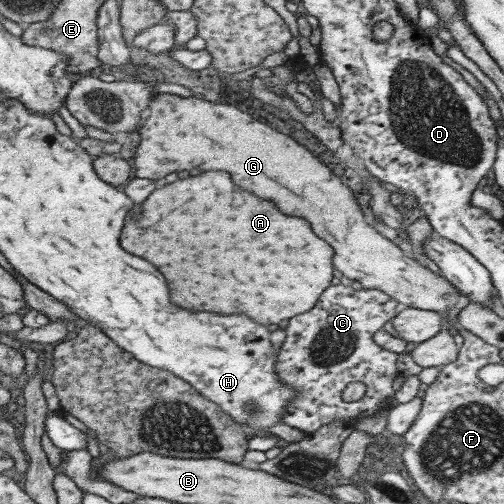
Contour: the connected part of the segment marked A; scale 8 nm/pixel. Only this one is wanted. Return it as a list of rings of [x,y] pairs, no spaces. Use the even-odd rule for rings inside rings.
[[[205,172],[157,188],[147,202],[137,204],[129,212],[127,228],[123,230],[123,248],[151,260],[167,276],[173,294],[171,300],[175,300],[177,306],[225,316],[247,314],[267,327],[311,310],[333,278],[331,246],[319,240],[305,220],[285,216],[273,202],[237,190],[227,172]]]

